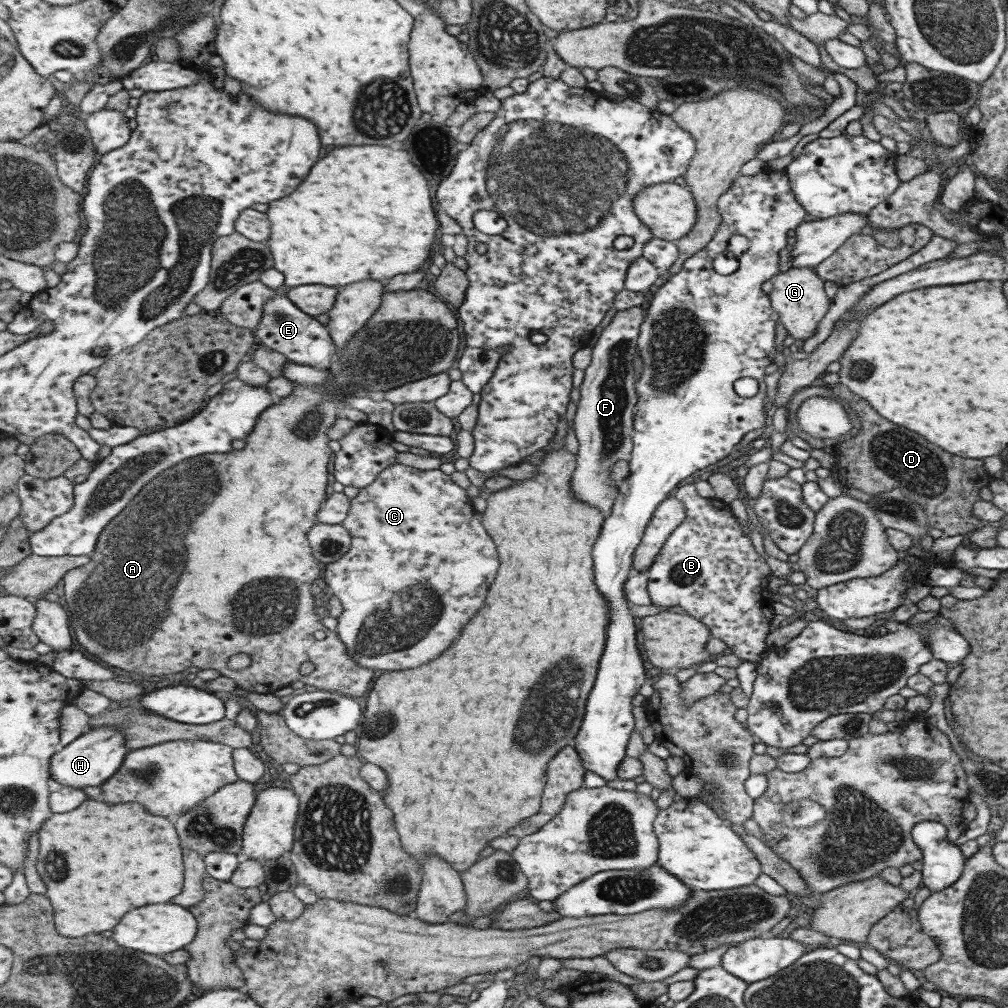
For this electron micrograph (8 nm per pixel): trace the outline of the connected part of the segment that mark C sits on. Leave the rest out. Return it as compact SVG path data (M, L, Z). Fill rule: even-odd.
M399 463L387 468L375 480L375 483L372 483L370 487L361 489L358 495L352 499L351 510L342 524L351 533L353 548L336 563L325 565L325 575L321 585L326 590L321 590L316 594L315 600L320 600L319 604L324 605L328 593L338 597L338 600L342 603L343 612L337 619L338 624L335 630L347 645L351 656L360 665L363 665L363 668L370 668L374 669L375 672L383 673L387 671L405 671L407 668L413 668L413 666L425 664L429 660L435 660L437 656L441 656L453 644L453 640L459 638L459 634L463 630L461 626L465 626L477 614L477 610L483 608L489 586L493 584L493 580L497 576L497 570L499 570L499 552L495 548L493 537L488 533L486 525L483 524L483 515L475 511L471 499L467 494L467 490L457 486L451 480L451 476L447 476L443 470L418 470L418 468Z

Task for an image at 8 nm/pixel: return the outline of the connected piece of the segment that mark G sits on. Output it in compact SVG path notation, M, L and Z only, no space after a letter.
M811 267L791 268L777 272L771 278L771 292L768 294L771 308L778 314L778 322L795 340L809 339L814 335L819 320L826 314L830 299L823 291L823 281Z

